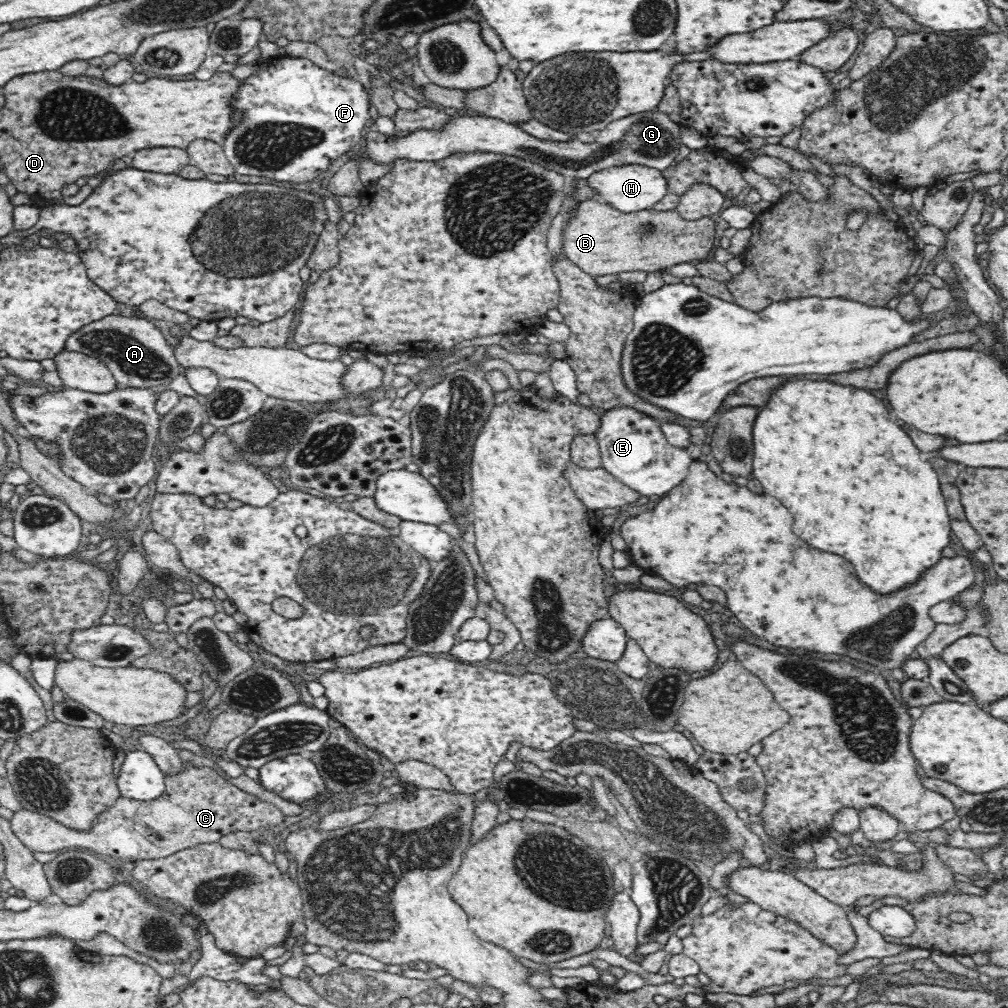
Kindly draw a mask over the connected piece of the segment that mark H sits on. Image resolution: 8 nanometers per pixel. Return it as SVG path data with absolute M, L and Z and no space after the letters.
M642 165L612 166L590 174L583 183L594 191L590 196L594 201L612 206L622 213L634 213L651 209L669 193L666 189L666 179L660 172L661 170Z

